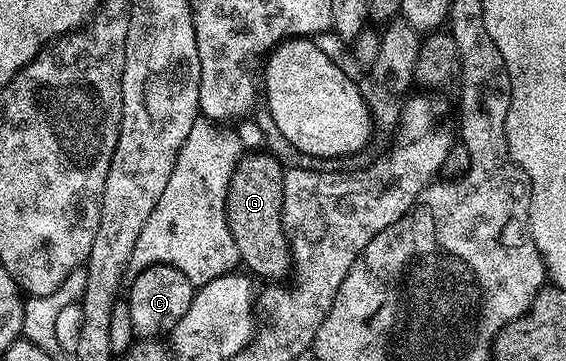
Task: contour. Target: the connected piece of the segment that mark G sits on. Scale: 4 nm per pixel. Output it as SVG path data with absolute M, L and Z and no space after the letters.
M248 152L236 163L228 185L226 213L230 236L234 236L234 244L238 244L241 263L248 265L247 269L257 279L281 279L278 277L287 275L292 265L292 253L288 251L288 238L282 224L284 172L285 168L269 152Z

